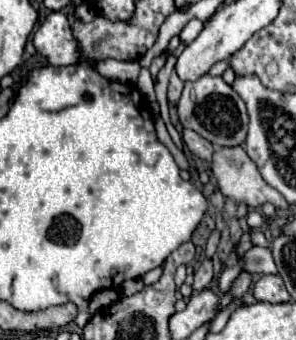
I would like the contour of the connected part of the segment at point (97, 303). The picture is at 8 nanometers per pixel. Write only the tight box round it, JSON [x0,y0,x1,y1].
[89,288,119,314]

